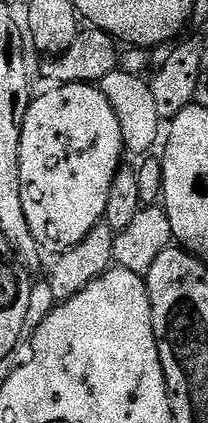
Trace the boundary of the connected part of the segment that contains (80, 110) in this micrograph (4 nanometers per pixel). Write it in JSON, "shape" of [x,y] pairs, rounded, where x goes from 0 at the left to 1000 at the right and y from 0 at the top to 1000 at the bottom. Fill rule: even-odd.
{"shape":[[[399,196],[385,201],[303,201],[240,206],[226,220],[202,220],[159,232],[135,253],[135,262],[115,272],[115,291],[106,293],[106,317],[96,319],[96,470],[115,480],[115,511],[135,515],[135,537],[154,537],[154,556],[183,570],[188,582],[221,579],[255,593],[313,593],[341,589],[365,574],[385,574],[385,565],[404,565],[404,556],[423,556],[423,546],[442,546],[442,537],[495,530],[510,492],[519,489],[519,461],[538,444],[548,418],[563,414],[577,392],[591,388],[596,345],[587,322],[577,319],[577,281],[558,281],[558,262],[538,262],[538,243],[519,243],[519,234],[500,234],[486,208],[452,196]]]}

